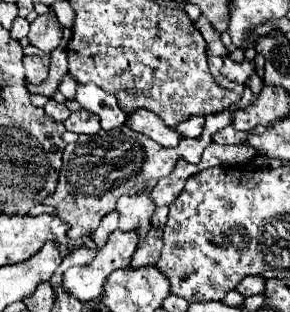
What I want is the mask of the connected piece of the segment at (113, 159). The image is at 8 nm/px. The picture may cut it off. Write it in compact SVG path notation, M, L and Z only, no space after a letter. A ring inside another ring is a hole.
M225 111L225 113L213 113L213 117L205 117L205 127L203 127L203 133L195 139L181 139L177 147L161 147L159 143L153 143L149 137L129 129L129 127L123 127L123 129L113 129L113 131L99 131L95 135L79 135L77 143L69 143L65 147L65 153L63 153L63 167L61 167L61 173L59 173L59 185L55 189L55 193L45 199L43 203L53 207L55 213L59 215L61 221L65 221L69 225L69 231L67 235L75 241L75 249L81 247L81 237L83 235L91 235L91 231L97 229L101 217L109 211L115 211L115 203L121 195L137 195L137 193L143 193L143 191L151 191L155 185L157 185L157 179L161 177L167 177L177 159L187 159L189 163L199 163L201 159L201 153L203 149L213 143L213 135L217 131L221 131L223 127L231 125L231 111Z

